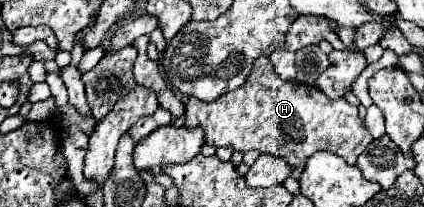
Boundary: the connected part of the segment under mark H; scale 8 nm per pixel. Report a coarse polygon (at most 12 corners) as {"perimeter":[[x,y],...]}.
{"perimeter":[[267,56],[237,90],[189,98],[205,144],[293,168],[373,140],[357,106],[281,80]]}

